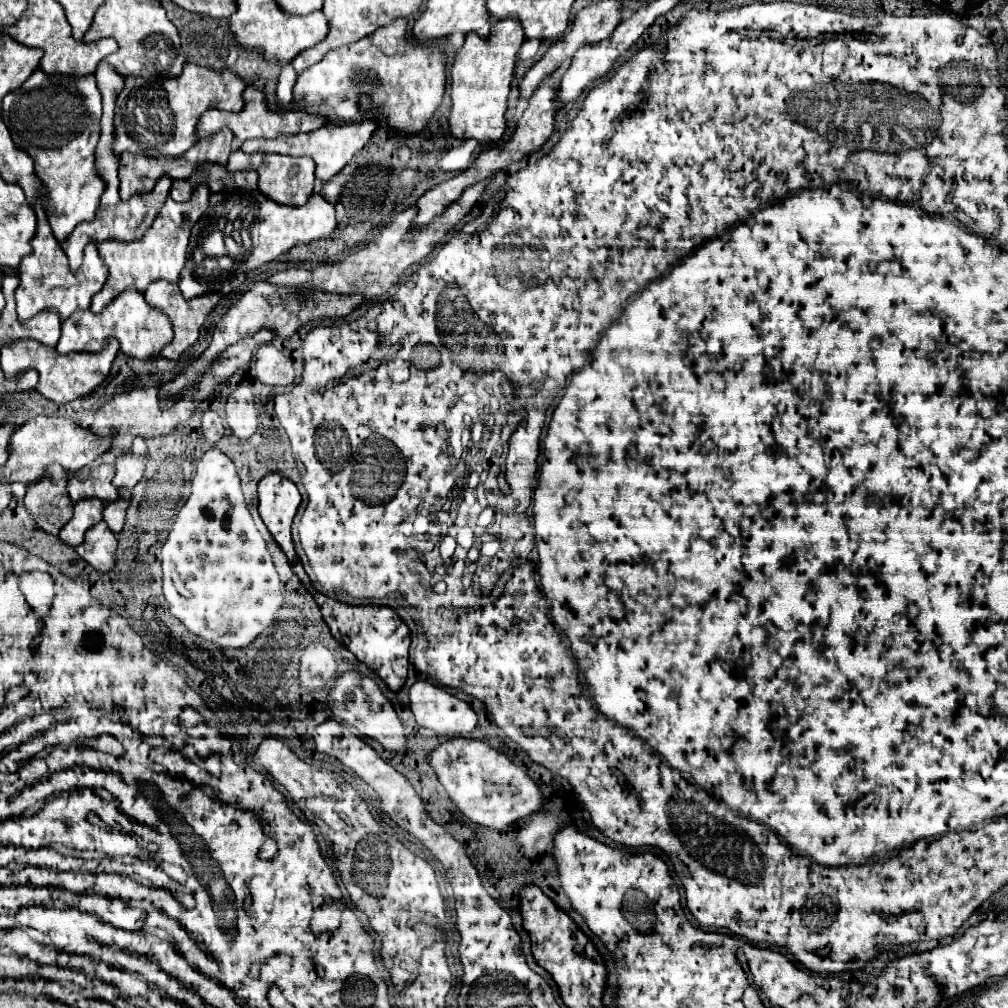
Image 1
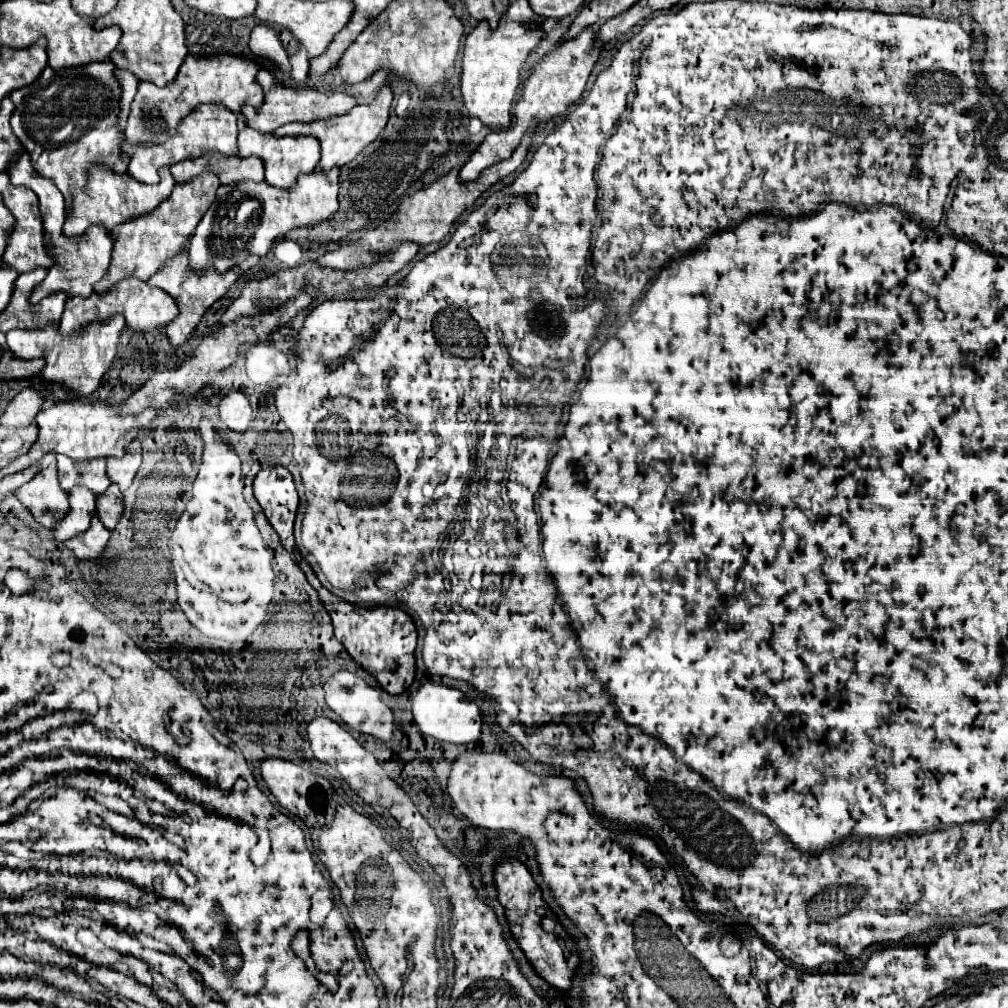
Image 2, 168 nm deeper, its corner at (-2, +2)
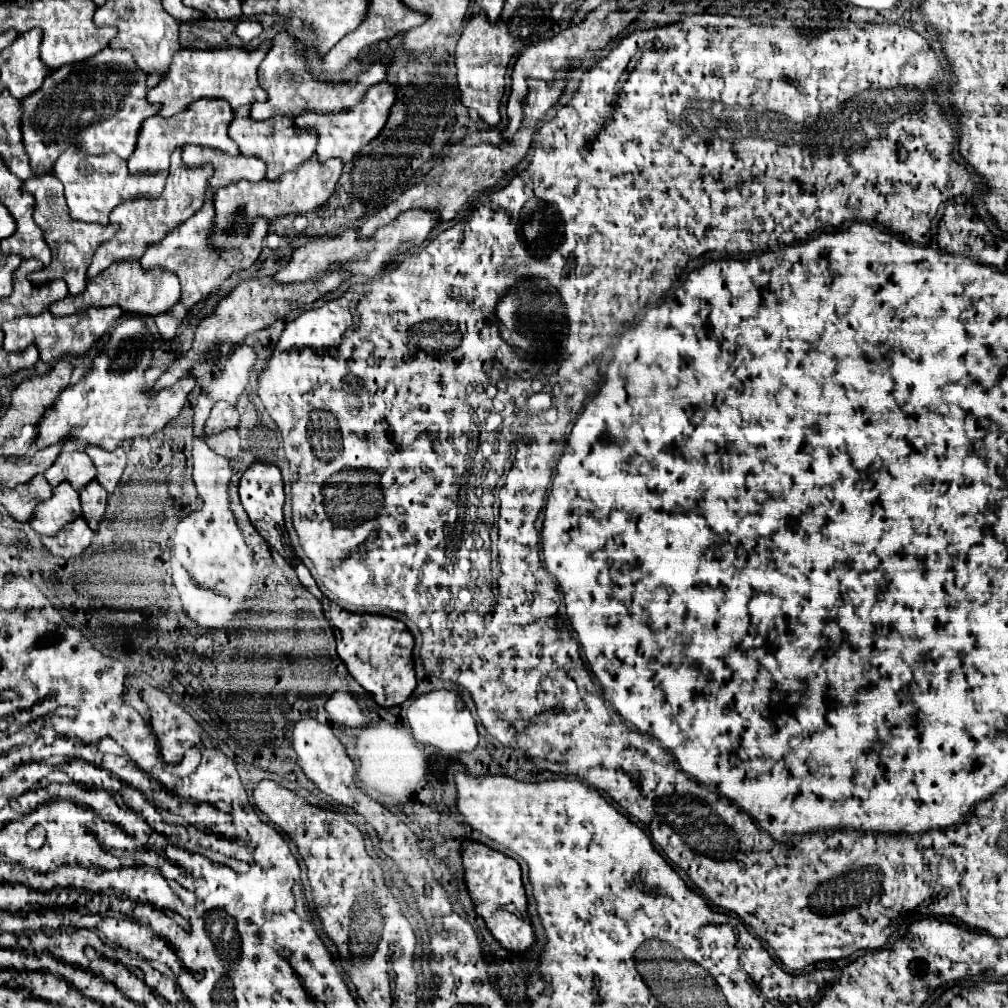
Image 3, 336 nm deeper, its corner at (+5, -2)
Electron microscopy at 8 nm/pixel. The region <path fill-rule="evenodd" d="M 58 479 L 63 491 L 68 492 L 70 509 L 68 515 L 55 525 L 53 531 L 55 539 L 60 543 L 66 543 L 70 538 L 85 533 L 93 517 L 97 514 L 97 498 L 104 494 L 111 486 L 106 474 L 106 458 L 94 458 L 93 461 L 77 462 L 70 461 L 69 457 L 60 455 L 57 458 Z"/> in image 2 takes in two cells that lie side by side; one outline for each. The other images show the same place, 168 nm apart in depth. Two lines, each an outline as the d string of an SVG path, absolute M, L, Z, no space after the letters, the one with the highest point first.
M64 455L56 459L59 484L65 492L69 492L75 486L83 486L98 497L112 484L106 474L106 458L94 458L93 461L79 464L70 461L70 458Z
M75 486L69 490L70 509L68 515L55 525L53 531L55 539L66 543L70 538L85 533L93 517L97 514L97 495L83 486Z

